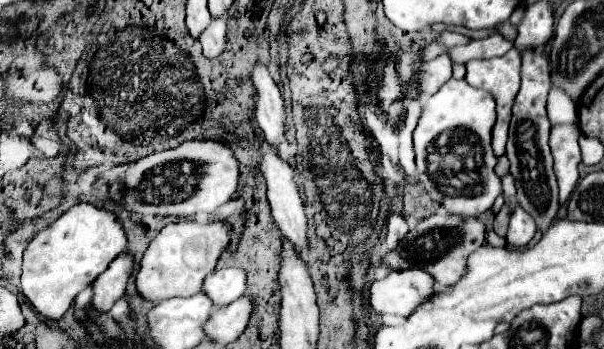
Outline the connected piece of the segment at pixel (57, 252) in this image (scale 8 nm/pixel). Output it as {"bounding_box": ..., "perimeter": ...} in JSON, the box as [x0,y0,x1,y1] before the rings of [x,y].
{"bounding_box":[21,204,125,320],"perimeter":[[[77,204],[51,226],[35,234],[25,248],[21,292],[39,316],[57,320],[71,308],[75,296],[125,250],[125,244],[125,232],[111,212],[95,208],[93,204]]]}

